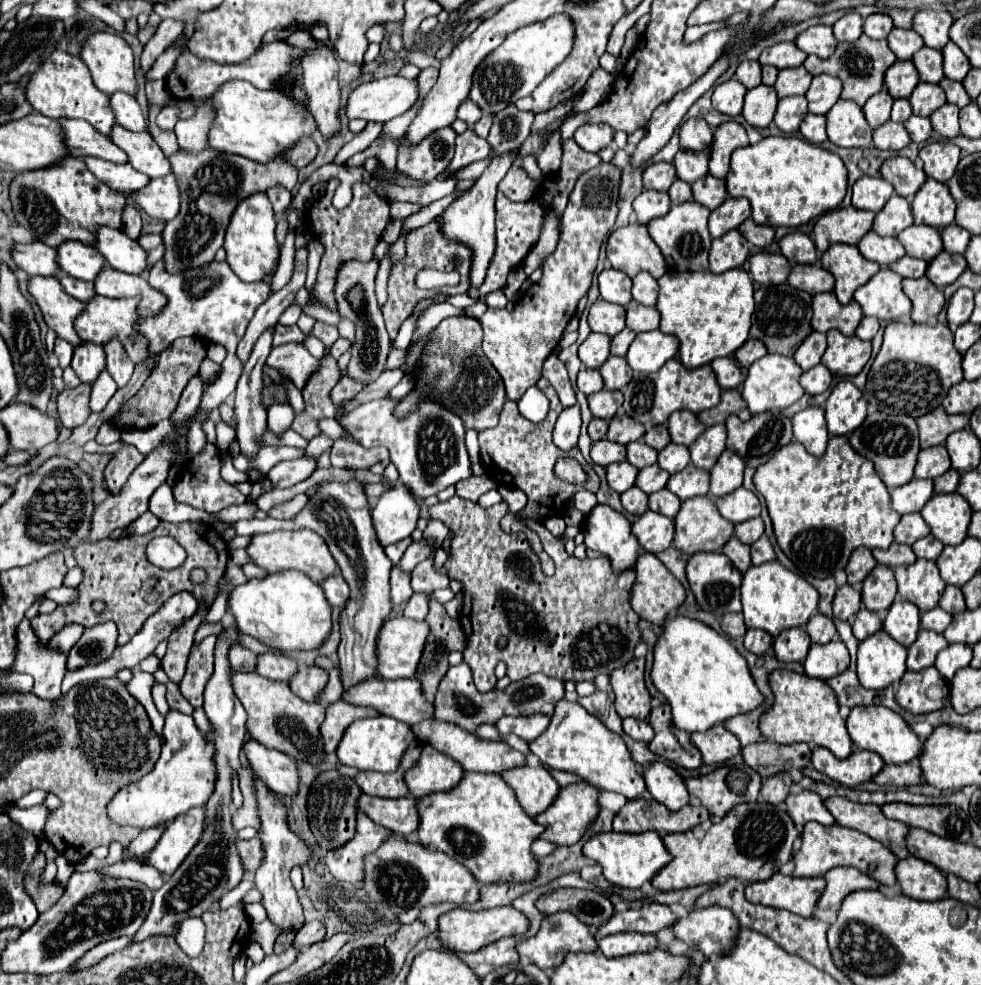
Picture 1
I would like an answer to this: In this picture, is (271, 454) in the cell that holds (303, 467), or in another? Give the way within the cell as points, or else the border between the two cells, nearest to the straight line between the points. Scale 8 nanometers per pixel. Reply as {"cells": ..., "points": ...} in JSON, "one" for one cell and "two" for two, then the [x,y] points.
{"cells":"two","points":[[264,476],[268,473],[268,470],[270,470],[270,468],[272,466],[275,466],[278,462],[295,460],[304,457]]}

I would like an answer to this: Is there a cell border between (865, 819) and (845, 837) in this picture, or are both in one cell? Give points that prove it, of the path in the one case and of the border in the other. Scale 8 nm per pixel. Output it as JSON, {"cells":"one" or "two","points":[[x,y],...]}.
{"cells":"two","points":[[835,823],[867,834],[870,838],[886,846],[890,852],[896,855],[897,859]]}

